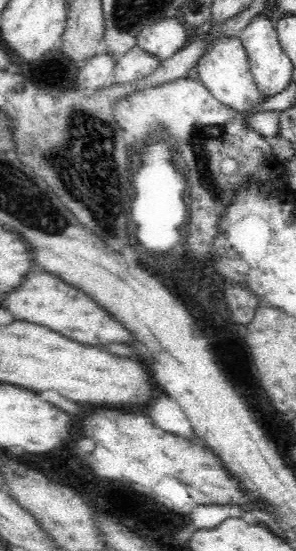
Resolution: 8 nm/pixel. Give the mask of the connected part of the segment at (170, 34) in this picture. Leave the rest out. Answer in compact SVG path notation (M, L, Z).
M181 16L159 19L151 24L146 24L137 34L137 45L145 52L160 59L162 63L175 52L181 50L189 41L191 32L181 21Z

